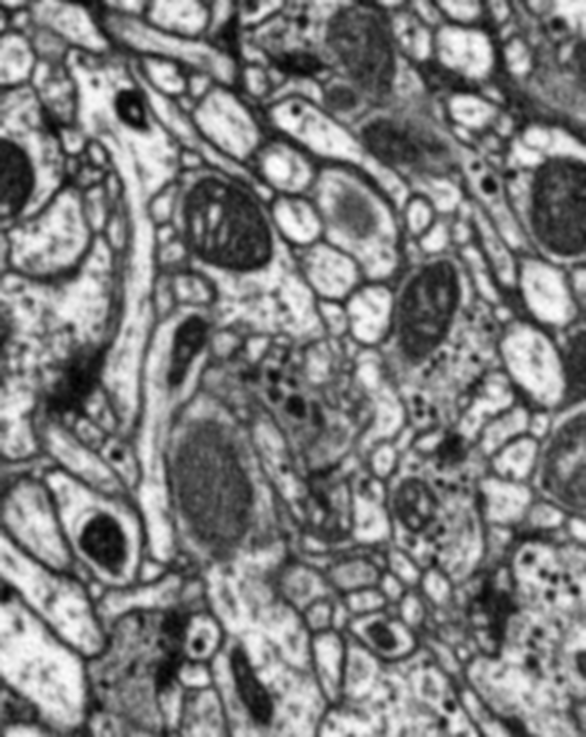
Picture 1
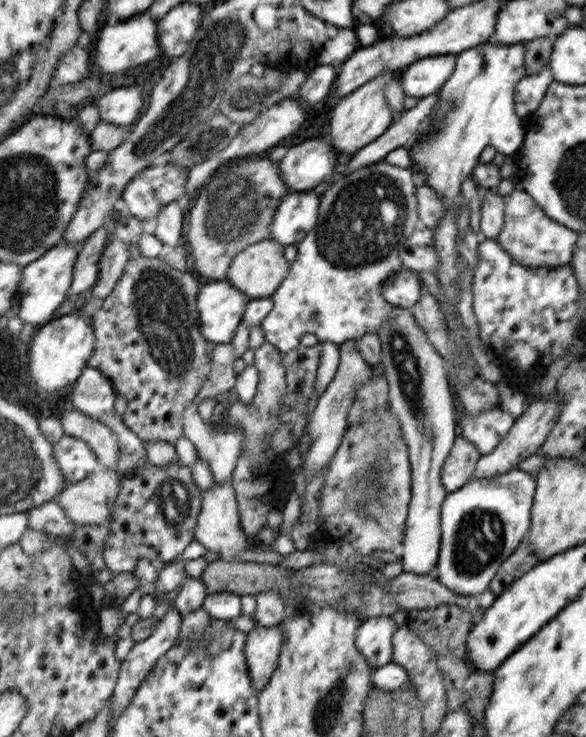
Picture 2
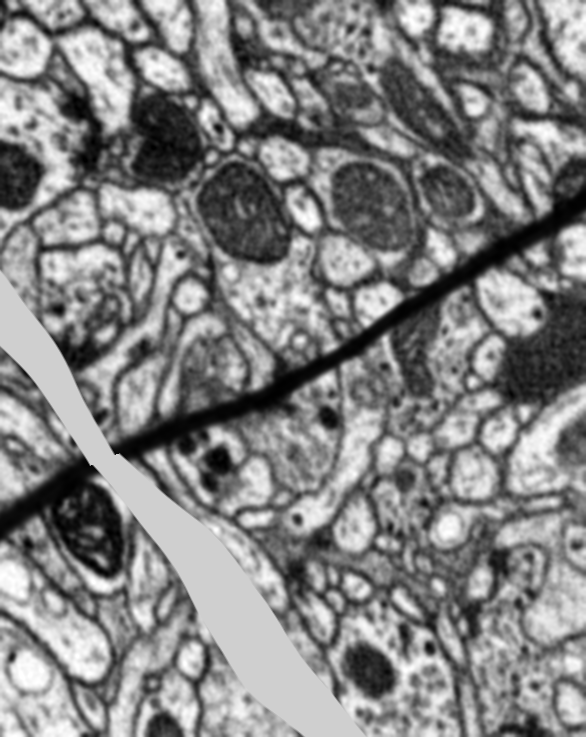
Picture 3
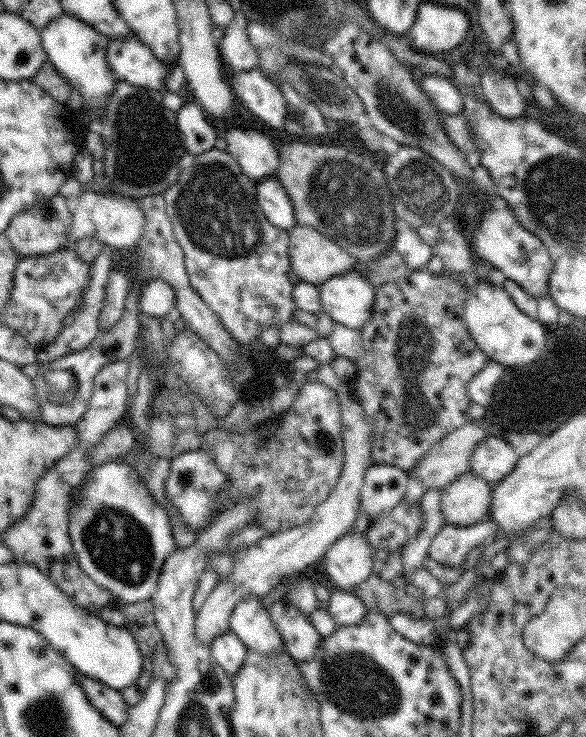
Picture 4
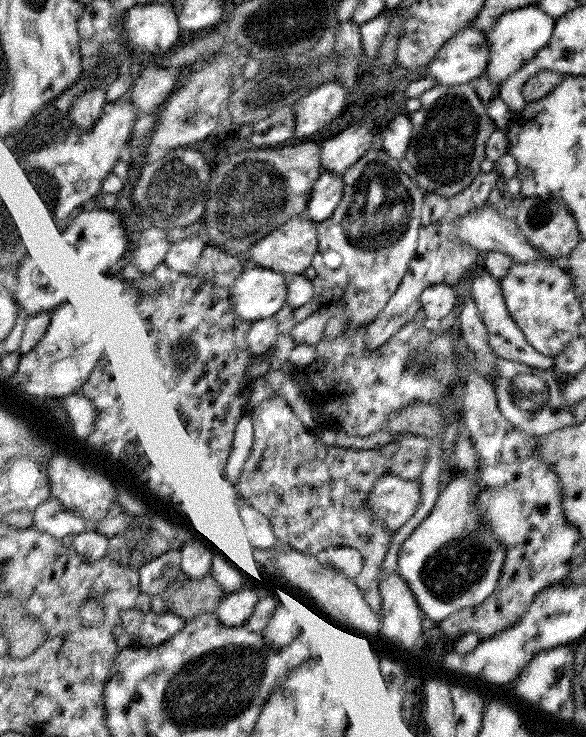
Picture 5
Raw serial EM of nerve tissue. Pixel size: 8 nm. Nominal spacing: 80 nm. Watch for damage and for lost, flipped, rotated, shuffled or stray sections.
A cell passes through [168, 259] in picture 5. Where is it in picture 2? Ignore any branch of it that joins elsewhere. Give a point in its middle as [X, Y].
[168, 223]

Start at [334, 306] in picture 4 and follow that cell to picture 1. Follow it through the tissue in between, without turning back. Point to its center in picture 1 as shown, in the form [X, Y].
[371, 311]

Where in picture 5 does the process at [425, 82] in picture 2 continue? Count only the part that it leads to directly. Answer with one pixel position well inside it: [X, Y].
[463, 57]

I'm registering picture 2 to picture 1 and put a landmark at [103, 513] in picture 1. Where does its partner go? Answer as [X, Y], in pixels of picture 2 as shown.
[482, 513]

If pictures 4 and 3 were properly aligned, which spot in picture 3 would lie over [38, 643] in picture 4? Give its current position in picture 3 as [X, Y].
[15, 633]

